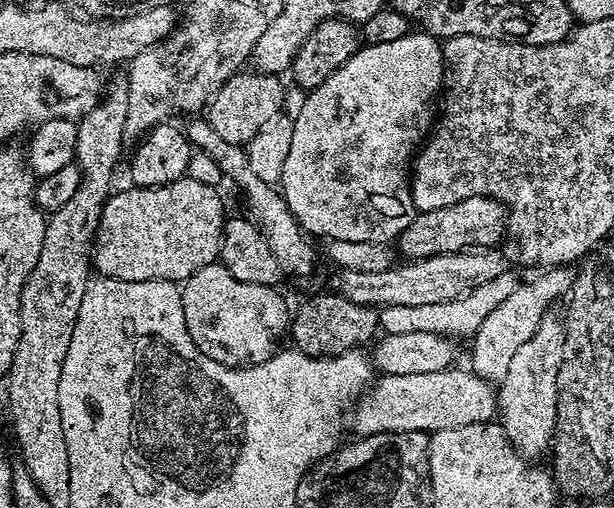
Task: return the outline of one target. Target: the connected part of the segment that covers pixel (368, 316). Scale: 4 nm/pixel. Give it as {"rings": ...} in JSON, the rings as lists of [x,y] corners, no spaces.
{"rings":[[[337,292],[329,293],[304,303],[298,311],[295,309],[290,319],[288,338],[294,341],[291,342],[293,349],[310,358],[334,358],[337,354],[357,351],[366,341],[369,343],[380,330],[378,310],[375,307],[361,306]]]}

